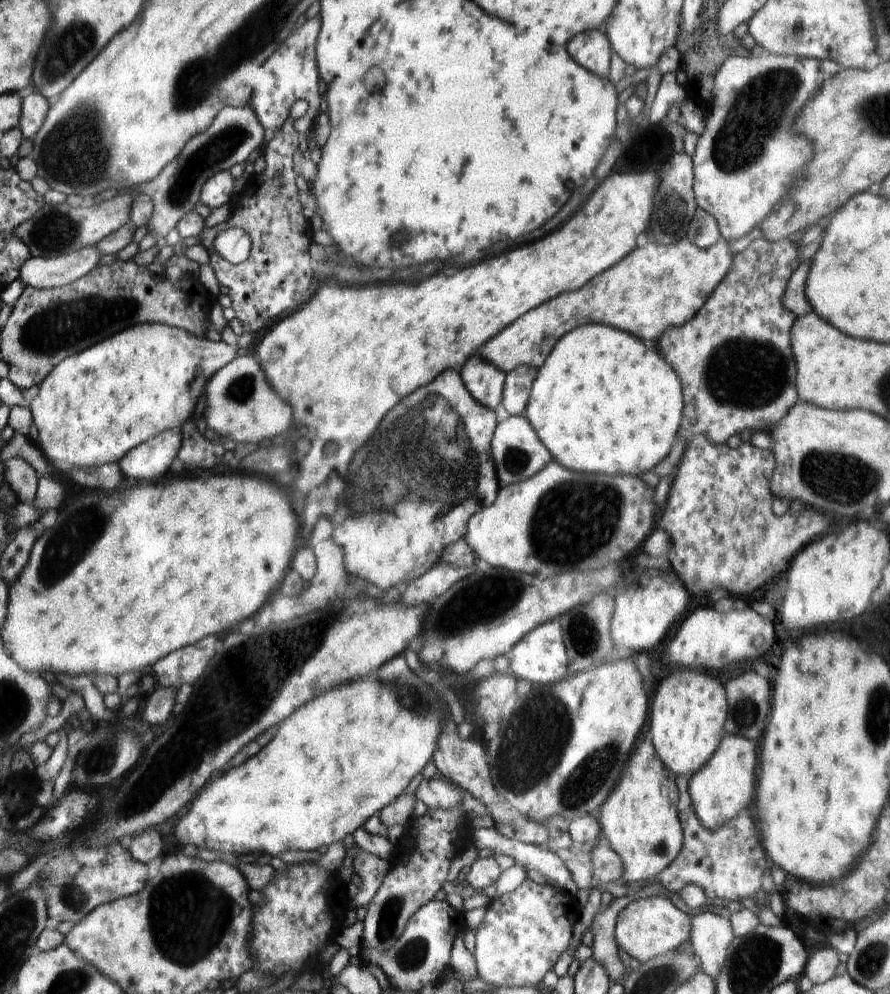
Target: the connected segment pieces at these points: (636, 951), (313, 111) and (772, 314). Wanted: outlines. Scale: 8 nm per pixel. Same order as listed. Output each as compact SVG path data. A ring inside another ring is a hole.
M653 896L632 900L618 914L615 924L614 940L617 946L625 950L632 958L641 963L651 958L672 952L689 939L691 933L690 912L680 904L674 904L666 896Z
M314 16L314 18L306 20L302 26L294 28L294 32L280 44L276 54L272 54L261 66L253 86L249 106L258 116L262 128L269 135L276 134L280 130L280 126L288 120L290 107L296 100L305 100L309 104L308 112L302 118L298 118L298 122L296 122L296 130L300 134L307 134L314 127L318 112L321 113L318 108L322 102L320 92L318 92L321 78L318 78L318 67L316 66L318 32L320 32L320 16Z
M764 238L755 239L750 242L750 245L745 250L734 254L734 264L730 266L730 270L726 272L724 280L716 286L714 292L712 292L704 303L704 306L700 308L700 312L690 322L686 322L684 326L668 326L664 330L664 334L662 334L657 342L658 351L664 357L664 360L666 360L666 364L676 372L676 376L678 376L680 384L682 384L684 408L682 422L680 423L677 435L678 439L683 438L686 444L690 444L690 440L694 436L706 436L710 440L710 444L718 446L718 444L727 444L730 437L741 433L746 428L752 431L772 432L773 427L780 422L780 419L784 418L788 414L788 411L800 401L796 388L796 360L794 360L794 354L792 354L792 338L790 338L792 324L794 324L796 316L792 312L788 312L784 308L783 303L786 285L788 284L788 280L790 280L790 276L798 268L798 265L798 243L794 242L792 238L784 238L784 240L779 240L775 243L771 243ZM714 350L716 350L716 366L712 370L712 352Z

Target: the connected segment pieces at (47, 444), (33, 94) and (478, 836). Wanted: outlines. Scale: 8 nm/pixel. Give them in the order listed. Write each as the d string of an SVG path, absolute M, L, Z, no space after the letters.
M138 324L125 329L118 335L113 335L110 340L102 341L102 344L96 344L84 352L67 357L62 360L46 378L39 384L38 394L30 402L30 412L33 416L33 423L38 428L38 439L35 442L40 452L52 462L52 465L61 469L69 468L70 465L78 468L98 468L104 464L118 463L124 456L130 454L132 448L138 447L140 443L148 440L151 436L156 436L160 432L174 432L180 430L181 426L191 420L196 404L202 395L204 386L223 366L232 362L241 350L237 347L227 344L225 341L212 342L206 337L196 336L186 330L170 328L164 324Z
M34 90L23 93L22 98L19 127L23 138L32 141L38 130L40 130L40 126L44 124L50 105L45 96Z
M495 828L492 829L474 829L473 844L478 848L492 848L495 850L494 854L506 854L514 859L514 866L522 866L526 870L526 876L540 886L552 886L560 892L568 892L570 894L579 894L570 870L566 868L566 864L562 862L560 856L550 850L542 850L538 845L520 842L516 837L508 839L500 831Z

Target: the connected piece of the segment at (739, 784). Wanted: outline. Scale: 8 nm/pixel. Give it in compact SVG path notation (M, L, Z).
M724 734L710 760L689 778L691 806L702 826L712 832L718 832L726 822L734 820L741 812L746 812L754 796L754 768L756 754L750 740Z

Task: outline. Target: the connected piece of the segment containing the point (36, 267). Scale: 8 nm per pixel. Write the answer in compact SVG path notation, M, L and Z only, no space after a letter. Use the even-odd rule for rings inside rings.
M96 247L68 252L52 258L31 257L20 268L18 279L23 286L37 289L60 288L74 283L98 267L101 254Z

